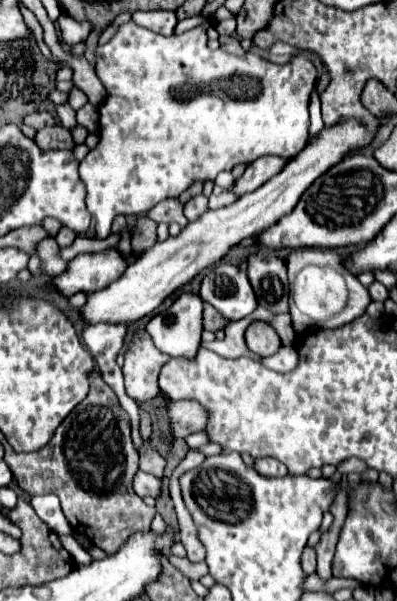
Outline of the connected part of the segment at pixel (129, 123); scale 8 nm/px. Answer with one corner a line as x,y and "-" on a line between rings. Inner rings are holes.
126,22
120,24
116,34
104,44
104,46
96,46
94,56
96,56
96,76
102,80
104,88
106,88
106,98
98,108
100,114
100,122
98,122
98,130
100,130
100,142
96,144
94,150
88,152
88,156
80,162
80,178
86,184
88,196
86,196
86,206
90,210
90,214
94,216
94,238
102,240
110,236
110,226
112,220
122,214
122,216
140,216
146,214
152,206
156,206
160,200
166,198
178,198
184,190
188,190
196,180
200,180
202,184
206,180
214,180
218,176
218,172
222,170
232,170
236,164
250,164
260,156
266,154
278,154
284,158
294,158
300,150
304,150
304,146
308,144
308,126
310,126
309,104
310,94
314,90
314,82
317,78
316,66
312,64
312,60
308,60
306,56
294,56
288,64
278,65
266,62
262,56
258,56
258,52
246,52
244,56
234,56
228,52
214,52
206,46
206,28
198,26
194,30
188,30
184,34
174,34
174,36
160,36
156,32
150,32
134,22
-
180,92
188,92
188,100
180,98

